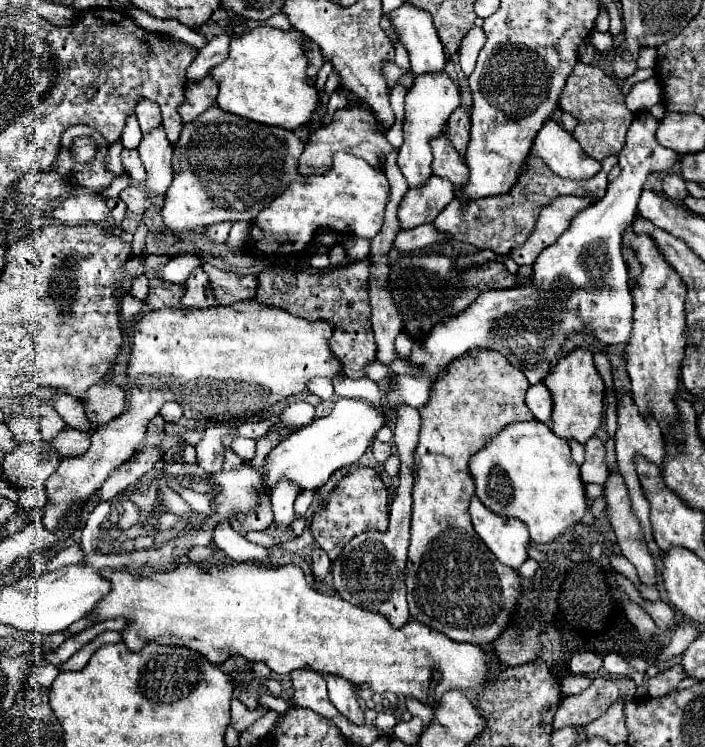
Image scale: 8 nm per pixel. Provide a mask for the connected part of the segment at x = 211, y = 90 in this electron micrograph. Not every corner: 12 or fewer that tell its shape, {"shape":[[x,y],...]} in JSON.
{"shape":[[211,74],[203,82],[185,80],[179,106],[183,122],[191,122],[215,104],[219,86]]}

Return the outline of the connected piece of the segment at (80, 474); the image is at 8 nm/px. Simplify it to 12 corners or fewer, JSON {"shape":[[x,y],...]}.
{"shape":[[255,300],[133,324],[127,412],[47,480],[91,500],[165,402],[233,422],[341,366],[329,322]]}

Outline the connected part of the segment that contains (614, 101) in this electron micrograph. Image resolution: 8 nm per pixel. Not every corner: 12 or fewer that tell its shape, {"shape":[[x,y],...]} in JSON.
{"shape":[[583,62],[561,94],[595,160],[619,154],[635,114],[615,76]]}

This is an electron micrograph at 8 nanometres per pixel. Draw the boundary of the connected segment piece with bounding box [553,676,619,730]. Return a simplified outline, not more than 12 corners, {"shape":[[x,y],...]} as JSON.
{"shape":[[593,678],[587,690],[559,704],[553,730],[585,726],[617,700],[611,678]]}

